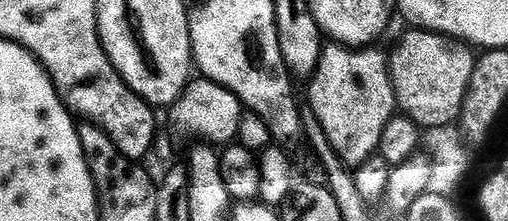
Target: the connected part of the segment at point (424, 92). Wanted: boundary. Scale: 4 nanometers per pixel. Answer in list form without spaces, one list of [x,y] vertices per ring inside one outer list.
[[[411,30],[411,33],[396,46],[395,53],[392,51],[389,56],[391,81],[395,87],[395,103],[398,111],[408,116],[423,130],[454,125],[462,117],[463,103],[475,69],[477,56],[470,51],[474,52],[464,41],[445,36],[442,32]]]

